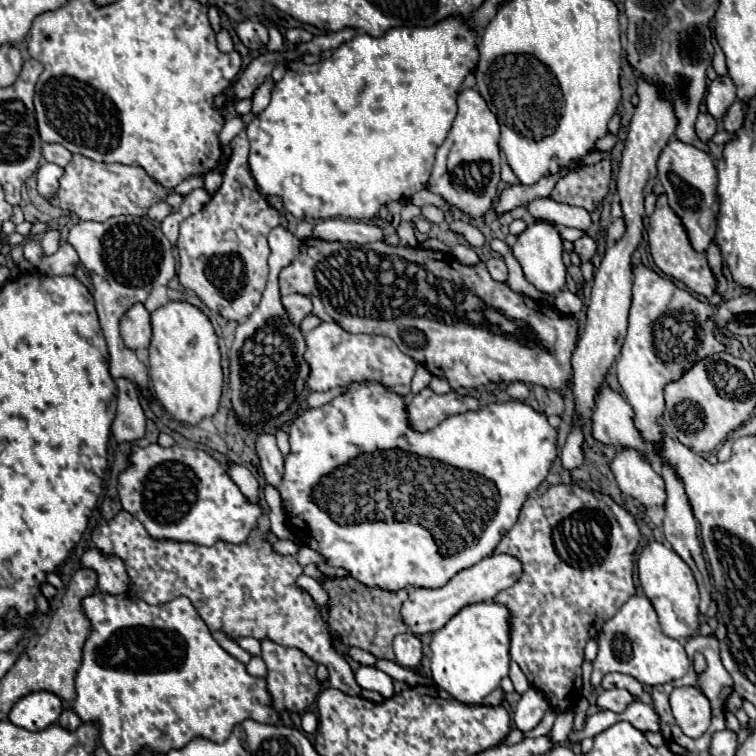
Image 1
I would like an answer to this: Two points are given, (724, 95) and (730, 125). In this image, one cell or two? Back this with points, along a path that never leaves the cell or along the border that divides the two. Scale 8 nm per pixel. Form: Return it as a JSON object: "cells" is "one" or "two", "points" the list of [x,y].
{"cells":"two","points":[[720,122],[722,120],[722,117],[726,114],[726,111],[730,108],[730,105],[732,105],[732,103],[734,103],[734,101],[737,100]]}

